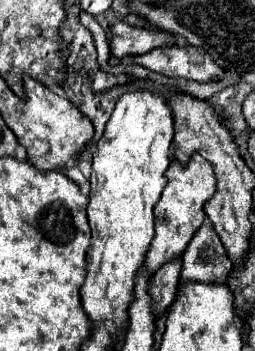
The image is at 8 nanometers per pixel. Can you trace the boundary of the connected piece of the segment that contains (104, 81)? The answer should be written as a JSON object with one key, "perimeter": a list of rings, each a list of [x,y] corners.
{"perimeter":[[[102,70],[92,72],[90,76],[92,76],[92,88],[96,88],[96,92],[106,90],[106,88],[112,88],[112,86],[118,86],[118,84],[124,84],[124,82],[130,80],[126,74],[114,76],[114,74],[106,74],[106,72],[102,72]]]}

